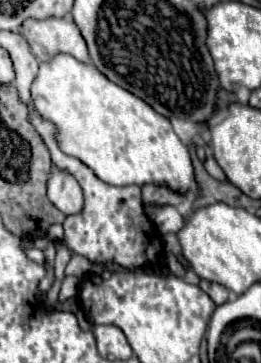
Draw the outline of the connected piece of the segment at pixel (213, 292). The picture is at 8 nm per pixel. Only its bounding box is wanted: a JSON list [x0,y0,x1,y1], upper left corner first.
[200,279,228,305]

